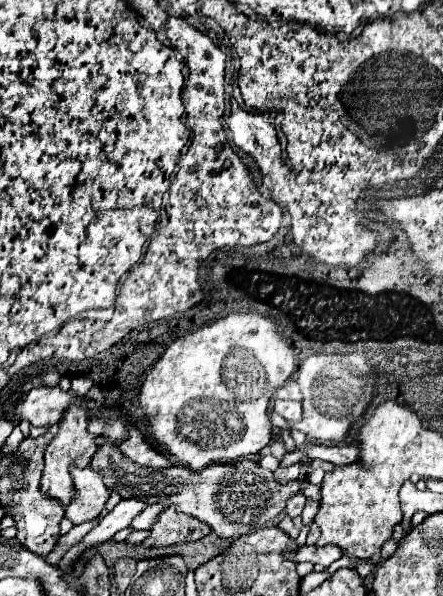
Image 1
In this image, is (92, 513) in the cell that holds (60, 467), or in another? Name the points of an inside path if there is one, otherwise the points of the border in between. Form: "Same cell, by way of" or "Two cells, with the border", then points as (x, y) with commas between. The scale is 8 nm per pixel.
Two cells, with the border (65, 508), (68, 508), (68, 505), (75, 497), (75, 485), (71, 468), (73, 466), (79, 468), (90, 466)

